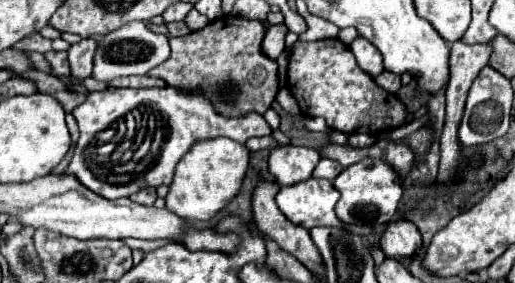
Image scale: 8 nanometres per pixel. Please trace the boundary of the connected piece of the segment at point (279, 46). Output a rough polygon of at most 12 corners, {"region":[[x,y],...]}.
{"region":[[285,24],[267,30],[261,52],[277,60],[285,50]]}

